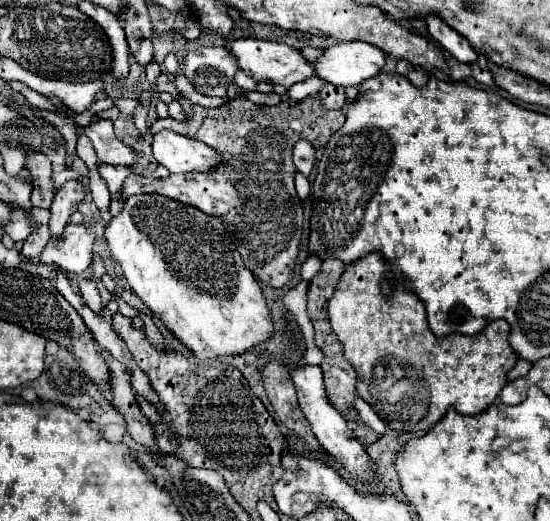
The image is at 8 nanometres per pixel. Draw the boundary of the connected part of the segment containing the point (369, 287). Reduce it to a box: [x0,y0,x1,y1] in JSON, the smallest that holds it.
[329,253,519,433]

